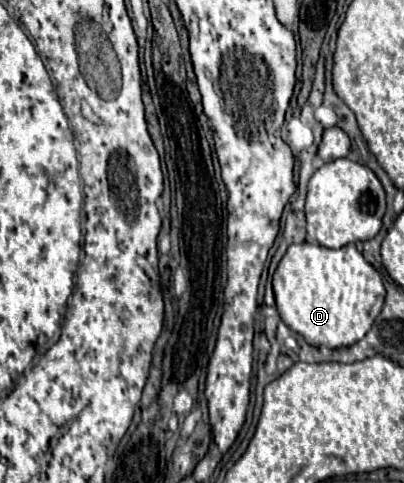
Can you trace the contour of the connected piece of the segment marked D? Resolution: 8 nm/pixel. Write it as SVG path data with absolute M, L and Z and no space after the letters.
M308 242L290 244L272 276L272 284L274 284L276 306L282 320L294 332L302 334L310 346L326 346L326 348L352 346L358 340L362 340L370 330L374 318L380 314L386 296L380 274L364 260L364 256L356 250L354 244L348 244L338 250L330 250L320 244L308 244Z

